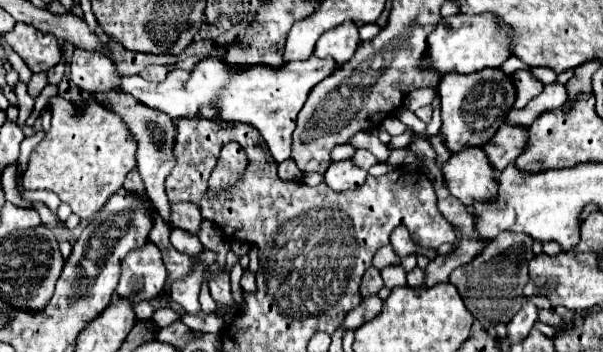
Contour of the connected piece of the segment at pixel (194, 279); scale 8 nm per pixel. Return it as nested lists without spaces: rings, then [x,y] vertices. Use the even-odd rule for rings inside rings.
[[[199,267],[197,273],[191,273],[189,279],[179,281],[177,285],[173,285],[171,301],[179,303],[191,315],[201,313],[201,305],[197,301],[197,295],[199,295],[199,289],[201,289],[201,281],[203,281],[203,267]]]

